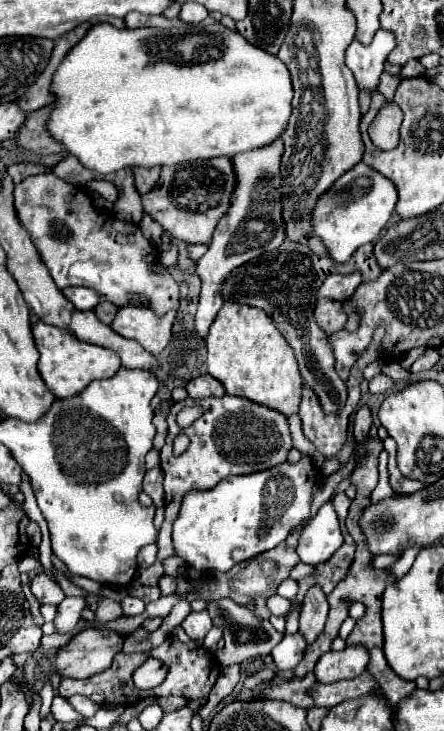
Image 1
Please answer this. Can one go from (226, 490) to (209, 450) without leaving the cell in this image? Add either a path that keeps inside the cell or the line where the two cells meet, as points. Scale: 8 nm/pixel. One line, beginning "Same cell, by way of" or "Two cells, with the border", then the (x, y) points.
Two cells, with the border (177, 514), (180, 511), (182, 498), (186, 495), (187, 491), (195, 489), (209, 490), (226, 478), (263, 472), (268, 470), (268, 468), (276, 467)

